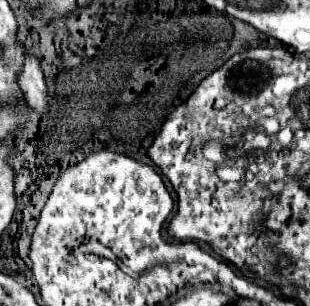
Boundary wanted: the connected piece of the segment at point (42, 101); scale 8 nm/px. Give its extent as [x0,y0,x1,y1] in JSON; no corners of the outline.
[20,54,48,114]

